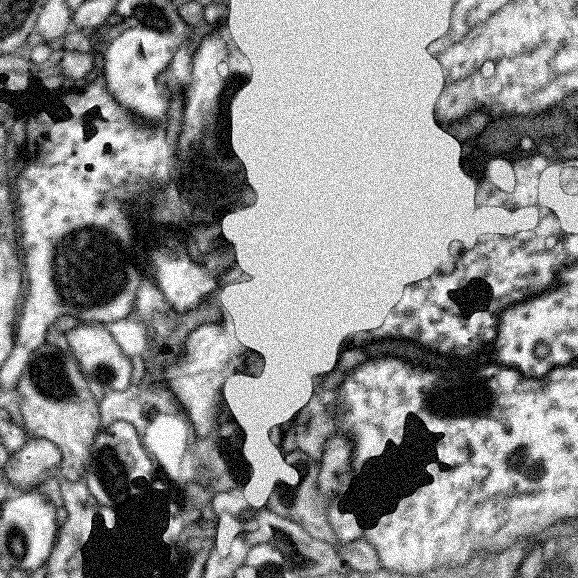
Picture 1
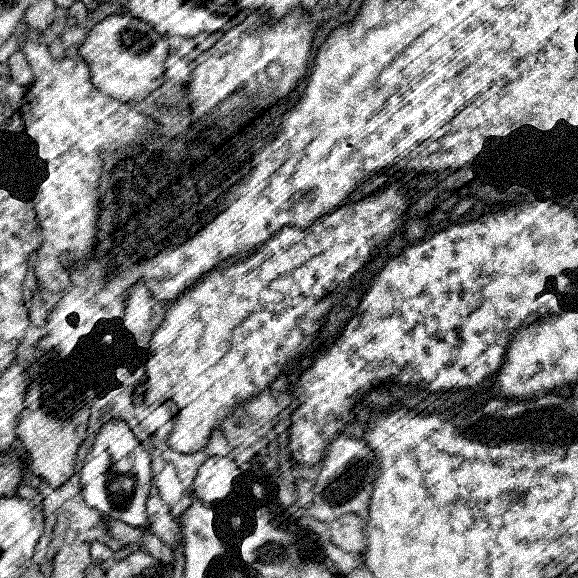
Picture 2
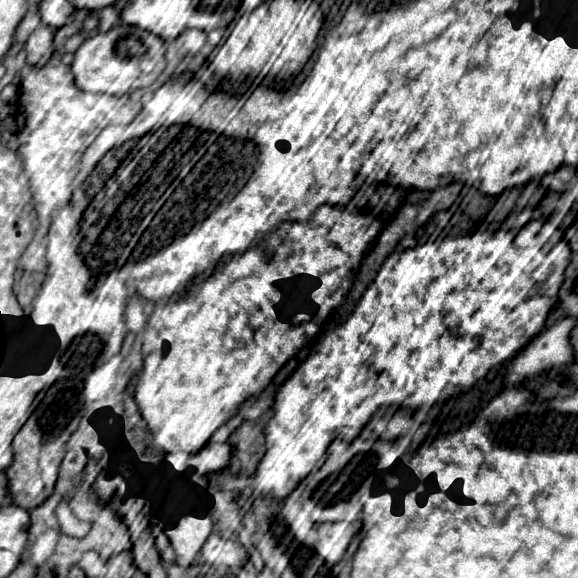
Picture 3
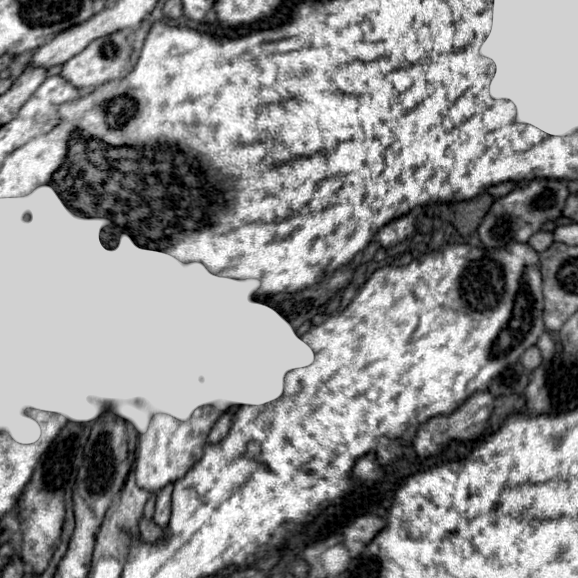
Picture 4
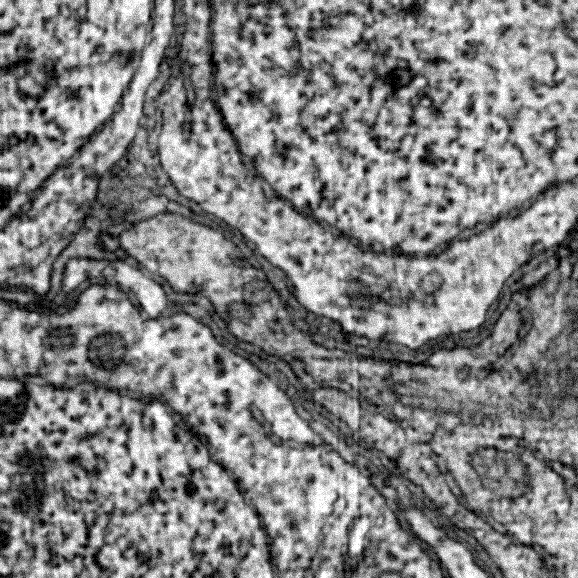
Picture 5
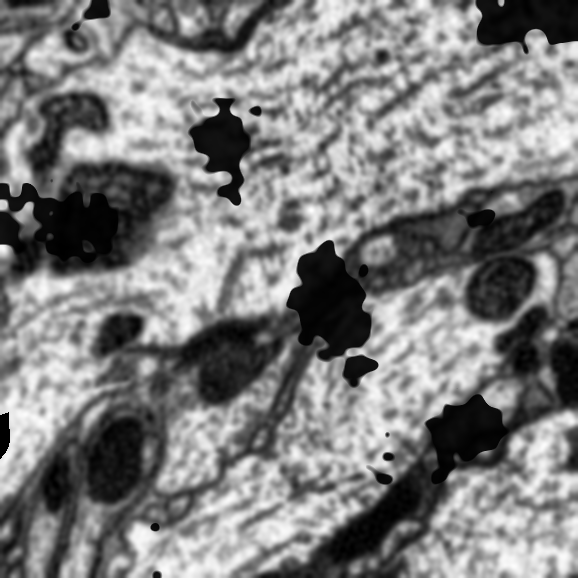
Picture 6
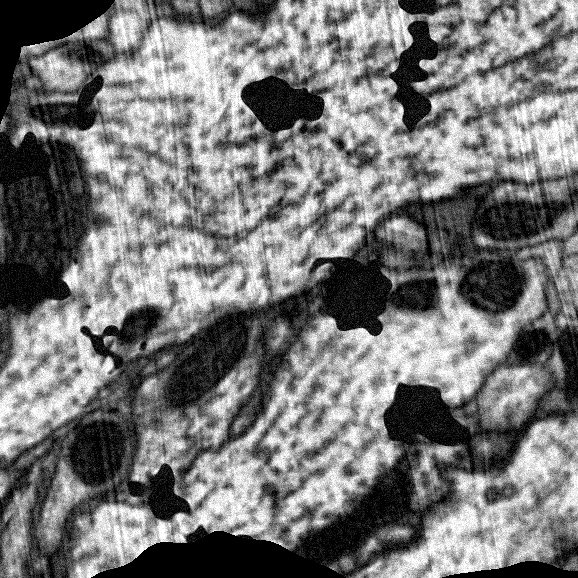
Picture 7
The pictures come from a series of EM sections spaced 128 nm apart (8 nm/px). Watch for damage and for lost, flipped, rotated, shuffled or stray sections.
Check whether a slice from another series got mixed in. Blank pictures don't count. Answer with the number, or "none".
5

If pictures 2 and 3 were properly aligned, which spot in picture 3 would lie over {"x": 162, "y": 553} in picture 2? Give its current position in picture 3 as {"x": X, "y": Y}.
{"x": 151, "y": 548}

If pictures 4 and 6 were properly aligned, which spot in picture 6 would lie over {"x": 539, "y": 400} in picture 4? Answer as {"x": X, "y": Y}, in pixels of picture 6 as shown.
{"x": 554, "y": 381}

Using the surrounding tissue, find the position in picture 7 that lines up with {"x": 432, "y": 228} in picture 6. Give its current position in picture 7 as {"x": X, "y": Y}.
{"x": 452, "y": 208}

